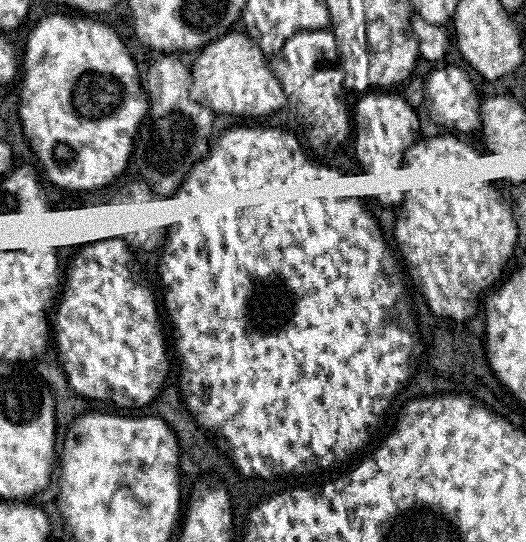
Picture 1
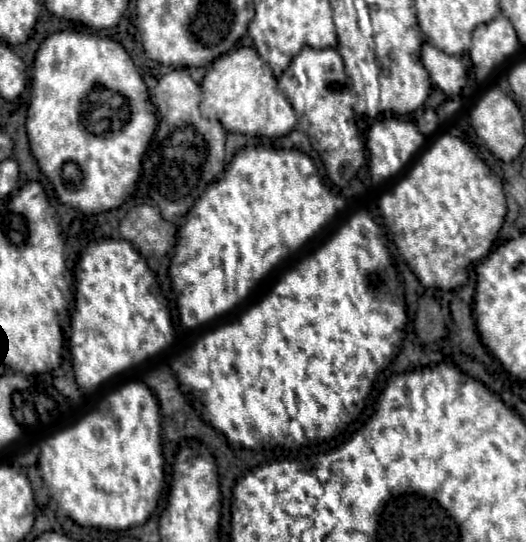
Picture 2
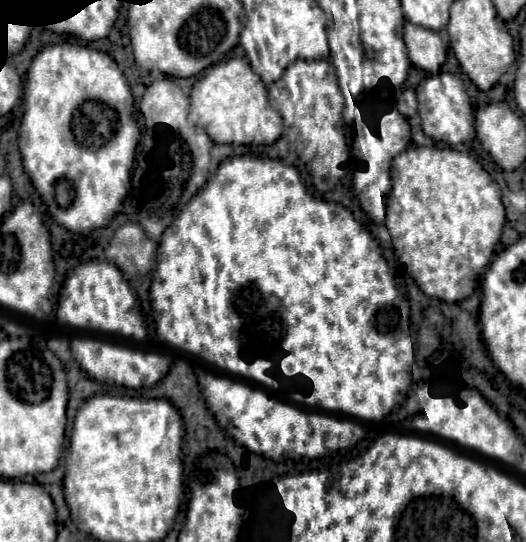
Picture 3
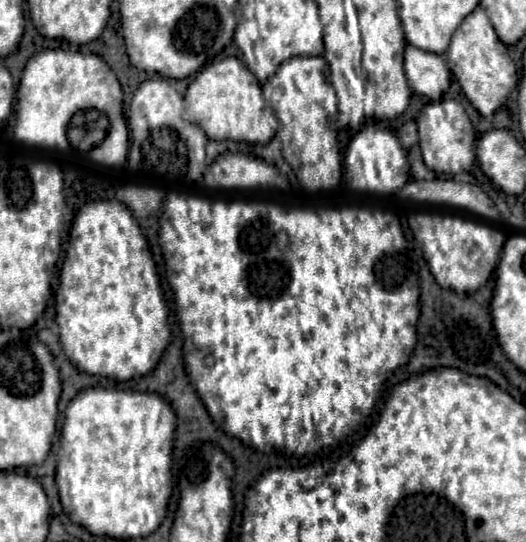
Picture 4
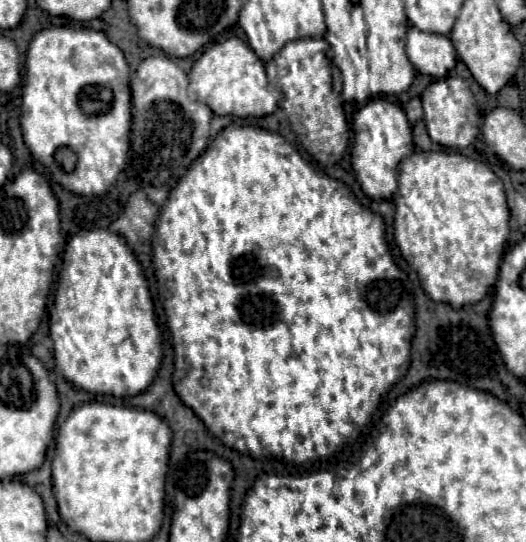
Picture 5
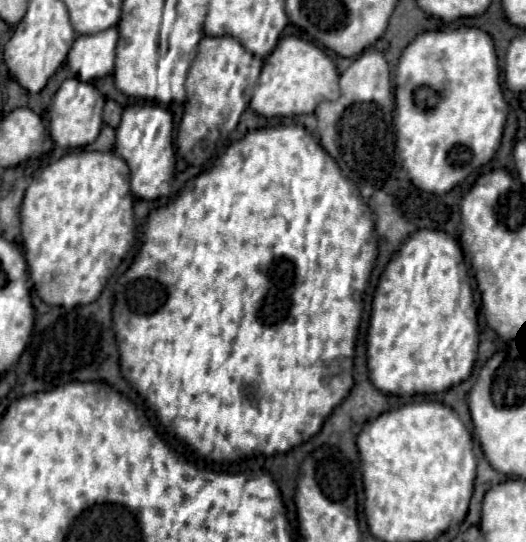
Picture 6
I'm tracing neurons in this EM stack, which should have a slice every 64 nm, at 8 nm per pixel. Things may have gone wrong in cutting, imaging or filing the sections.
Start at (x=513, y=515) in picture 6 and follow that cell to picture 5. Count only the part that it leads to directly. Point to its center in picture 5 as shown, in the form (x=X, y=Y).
(x=2, y=525)

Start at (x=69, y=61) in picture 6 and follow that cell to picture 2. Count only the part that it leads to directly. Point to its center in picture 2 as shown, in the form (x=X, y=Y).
(x=449, y=74)

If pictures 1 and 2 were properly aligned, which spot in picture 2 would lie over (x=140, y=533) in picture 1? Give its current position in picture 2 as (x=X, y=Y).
(x=127, y=503)

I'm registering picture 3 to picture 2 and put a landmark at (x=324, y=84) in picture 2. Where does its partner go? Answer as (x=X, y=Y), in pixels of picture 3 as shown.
(x=317, y=95)

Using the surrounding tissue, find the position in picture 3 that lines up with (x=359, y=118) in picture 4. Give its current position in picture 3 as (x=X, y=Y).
(x=358, y=89)

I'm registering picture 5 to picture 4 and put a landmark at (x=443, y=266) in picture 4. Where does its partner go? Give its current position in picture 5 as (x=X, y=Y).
(x=439, y=284)

